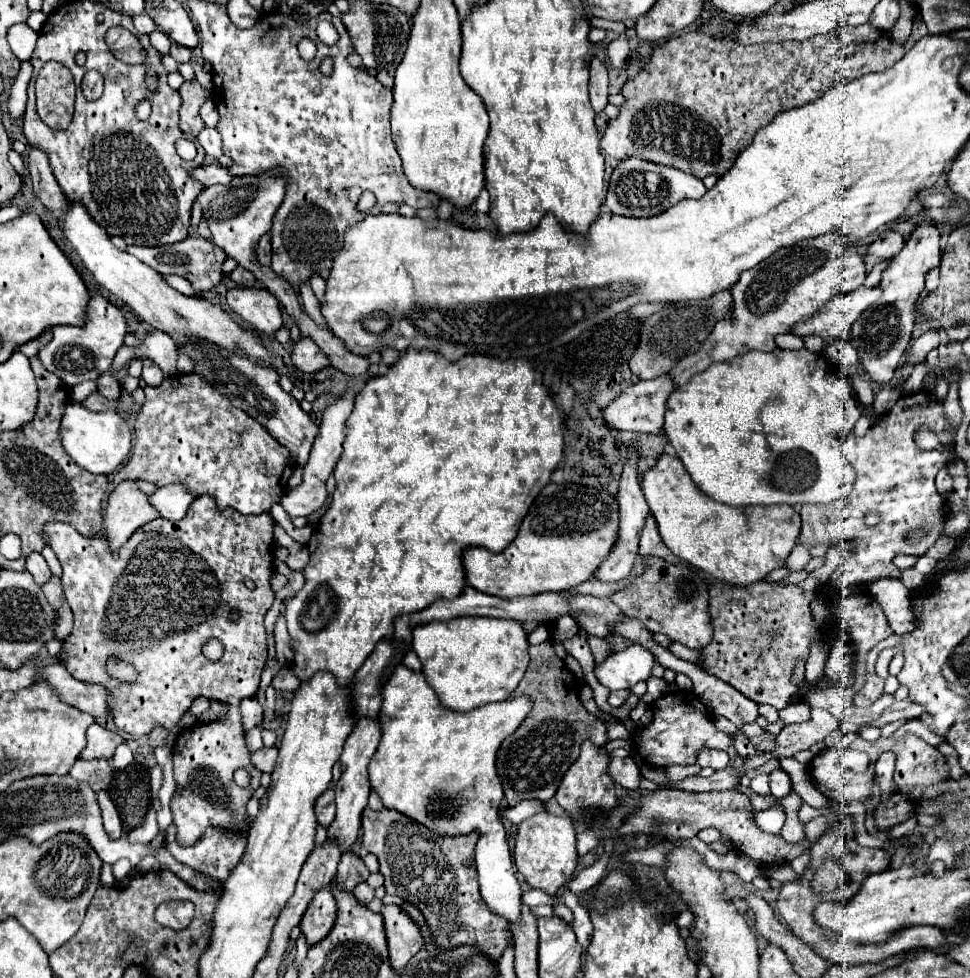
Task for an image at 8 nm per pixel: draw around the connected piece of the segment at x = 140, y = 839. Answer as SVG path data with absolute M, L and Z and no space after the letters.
M150 809L148 815L146 815L146 819L144 819L144 823L142 823L140 827L132 829L126 837L128 837L130 843L146 843L146 841L154 839L154 835L156 835L158 831L160 831L160 829L158 829L158 823L156 823L156 811Z

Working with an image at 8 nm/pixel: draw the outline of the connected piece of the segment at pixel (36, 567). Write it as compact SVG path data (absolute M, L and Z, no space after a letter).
M36 551L26 557L26 571L32 573L32 577L36 579L38 585L44 585L46 579L50 579L50 575L52 575L46 559L42 557L42 553L36 553Z

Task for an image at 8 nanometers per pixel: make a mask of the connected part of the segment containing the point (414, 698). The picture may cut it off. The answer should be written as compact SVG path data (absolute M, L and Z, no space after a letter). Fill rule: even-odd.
M402 663L392 671L388 683L384 685L384 703L380 709L382 723L382 739L376 749L368 773L372 789L382 797L386 807L392 807L410 819L426 825L430 831L438 835L468 835L472 831L478 833L476 843L476 865L478 865L478 881L480 895L492 913L504 917L510 925L520 923L522 919L522 889L512 869L512 855L508 845L508 835L500 819L500 803L504 797L500 777L496 773L496 753L506 735L512 735L526 715L532 711L534 701L528 695L510 697L506 701L498 701L494 705L484 705L482 709L472 709L468 713L450 711L444 707L430 689L422 671L410 671Z

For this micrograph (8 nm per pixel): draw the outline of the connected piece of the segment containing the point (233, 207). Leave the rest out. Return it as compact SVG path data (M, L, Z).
M276 167L272 171L260 171L256 175L242 175L242 177L234 177L232 183L228 185L212 185L212 187L206 187L198 201L202 205L202 217L208 221L210 225L210 231L212 231L212 239L214 243L218 243L218 247L222 247L226 251L228 257L236 259L240 267L252 271L256 275L258 281L264 283L264 287L278 297L278 301L286 307L286 311L292 315L292 319L300 325L300 331L302 335L306 337L312 337L314 343L324 351L324 355L330 359L330 363L340 369L342 373L348 373L348 375L362 375L368 371L368 359L362 357L362 355L356 355L352 351L346 349L346 345L342 343L342 339L338 337L332 337L328 331L324 331L322 327L318 327L316 323L312 323L312 319L300 309L300 303L298 303L298 297L294 293L294 289L284 281L284 279L278 279L276 275L272 275L270 269L262 267L256 259L256 247L258 247L258 241L262 235L266 235L272 227L272 219L284 199L284 193L286 193L286 173Z

